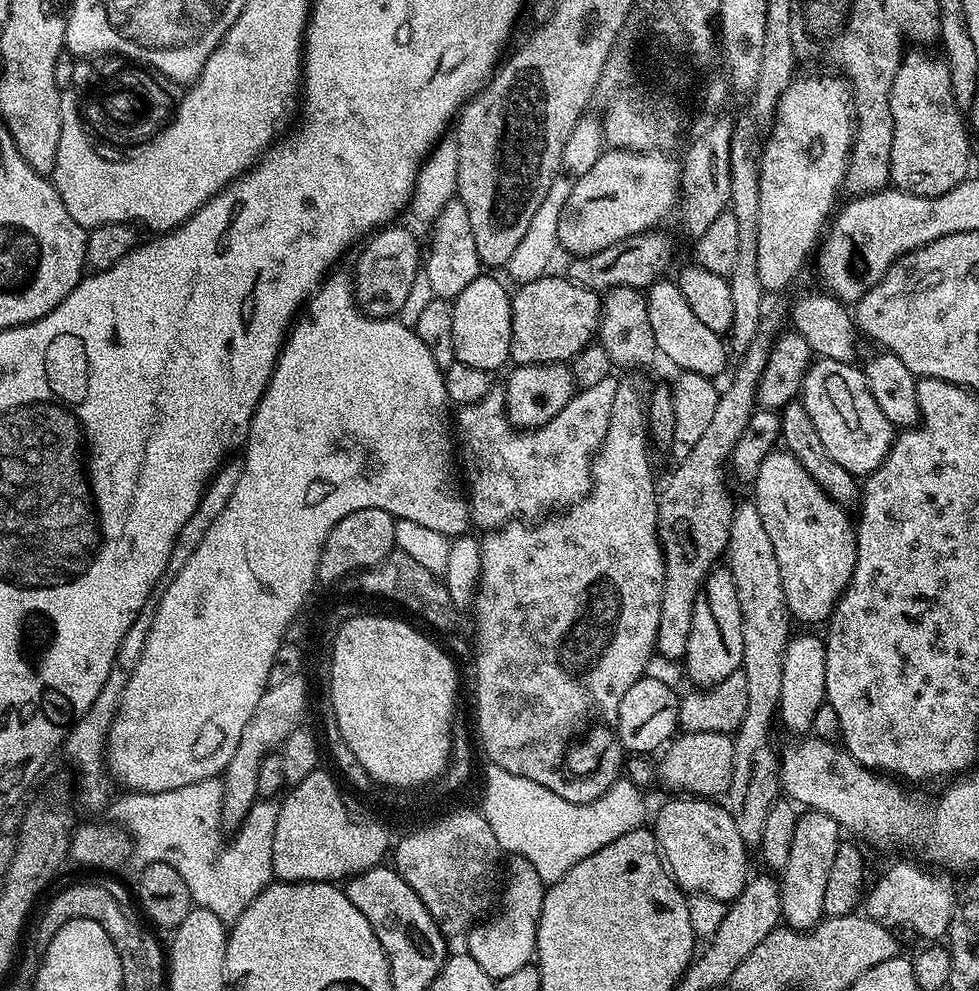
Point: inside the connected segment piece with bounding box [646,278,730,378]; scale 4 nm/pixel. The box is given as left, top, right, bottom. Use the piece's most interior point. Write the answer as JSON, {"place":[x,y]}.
{"place":[684,341]}

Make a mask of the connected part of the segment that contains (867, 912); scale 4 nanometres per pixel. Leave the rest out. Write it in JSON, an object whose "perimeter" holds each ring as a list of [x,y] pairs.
{"perimeter":[[[904,860],[901,864],[892,864],[881,876],[876,885],[867,889],[862,900],[863,915],[882,926],[899,930],[909,928],[917,932],[924,942],[936,942],[947,937],[948,927],[956,905],[957,885],[952,885],[953,877],[939,876],[936,872],[927,872],[919,863],[910,864]]]}

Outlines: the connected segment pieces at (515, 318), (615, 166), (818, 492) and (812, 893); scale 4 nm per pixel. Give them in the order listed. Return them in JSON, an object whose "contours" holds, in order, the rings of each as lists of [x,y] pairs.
{"contours":[[[[549,274],[534,282],[519,285],[511,293],[512,325],[510,326],[510,360],[513,365],[563,364],[570,362],[588,344],[593,343],[600,326],[601,297],[563,275]]],[[[611,148],[601,151],[600,157],[586,170],[586,174],[575,177],[570,190],[570,198],[566,198],[566,206],[562,218],[558,222],[558,238],[561,249],[572,252],[573,257],[598,254],[598,250],[606,250],[606,246],[614,246],[614,242],[622,242],[631,236],[653,231],[667,218],[678,204],[681,195],[681,161],[671,160],[667,152],[631,152],[625,148]]],[[[774,450],[764,459],[762,466],[758,466],[754,484],[754,502],[778,558],[782,594],[786,594],[789,613],[799,623],[800,620],[804,624],[827,621],[854,574],[856,529],[853,517],[848,517],[851,515],[844,507],[824,493],[822,486],[806,474],[798,458],[787,450]]],[[[804,810],[797,815],[794,842],[790,842],[790,859],[786,861],[780,885],[780,915],[787,927],[799,930],[813,929],[824,916],[826,881],[834,854],[842,843],[840,824],[830,814]]]]}

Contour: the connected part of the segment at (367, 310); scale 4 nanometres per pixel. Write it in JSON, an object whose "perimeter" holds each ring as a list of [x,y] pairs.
{"perimeter":[[[384,226],[367,241],[368,245],[360,252],[356,262],[356,276],[354,275],[354,295],[361,312],[373,316],[375,320],[387,320],[399,317],[402,305],[406,303],[406,294],[410,294],[410,286],[414,286],[414,278],[422,272],[422,248],[416,241],[416,236],[408,228]]]}

